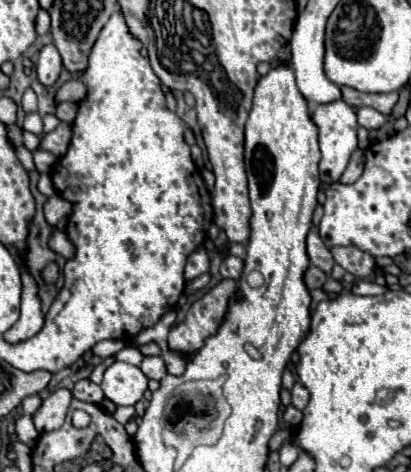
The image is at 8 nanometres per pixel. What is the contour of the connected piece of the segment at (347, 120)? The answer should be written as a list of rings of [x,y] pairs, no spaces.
[[[336,100],[332,104],[320,104],[314,110],[312,120],[318,126],[318,142],[320,142],[320,152],[322,152],[320,180],[326,182],[326,184],[334,184],[334,182],[338,182],[338,178],[342,176],[342,172],[346,170],[350,154],[358,146],[358,138],[356,138],[356,130],[358,130],[356,112],[344,100]]]

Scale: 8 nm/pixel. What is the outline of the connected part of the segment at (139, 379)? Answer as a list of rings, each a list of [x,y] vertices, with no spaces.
[[[114,362],[104,372],[104,380],[100,388],[104,396],[110,398],[114,404],[134,406],[144,396],[148,388],[148,380],[140,368],[126,362]]]

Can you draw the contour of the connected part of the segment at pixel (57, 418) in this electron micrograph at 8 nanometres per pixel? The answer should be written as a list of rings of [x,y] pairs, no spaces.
[[[58,388],[54,390],[38,408],[38,412],[34,414],[34,426],[38,432],[50,432],[60,428],[60,424],[64,424],[68,408],[70,408],[70,400],[72,400],[72,392],[68,388]]]

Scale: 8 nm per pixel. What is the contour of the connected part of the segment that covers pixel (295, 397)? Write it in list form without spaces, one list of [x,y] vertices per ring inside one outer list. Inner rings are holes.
[[[296,382],[292,388],[292,406],[296,406],[298,410],[304,410],[308,404],[308,396],[310,396],[308,390],[300,382]]]

